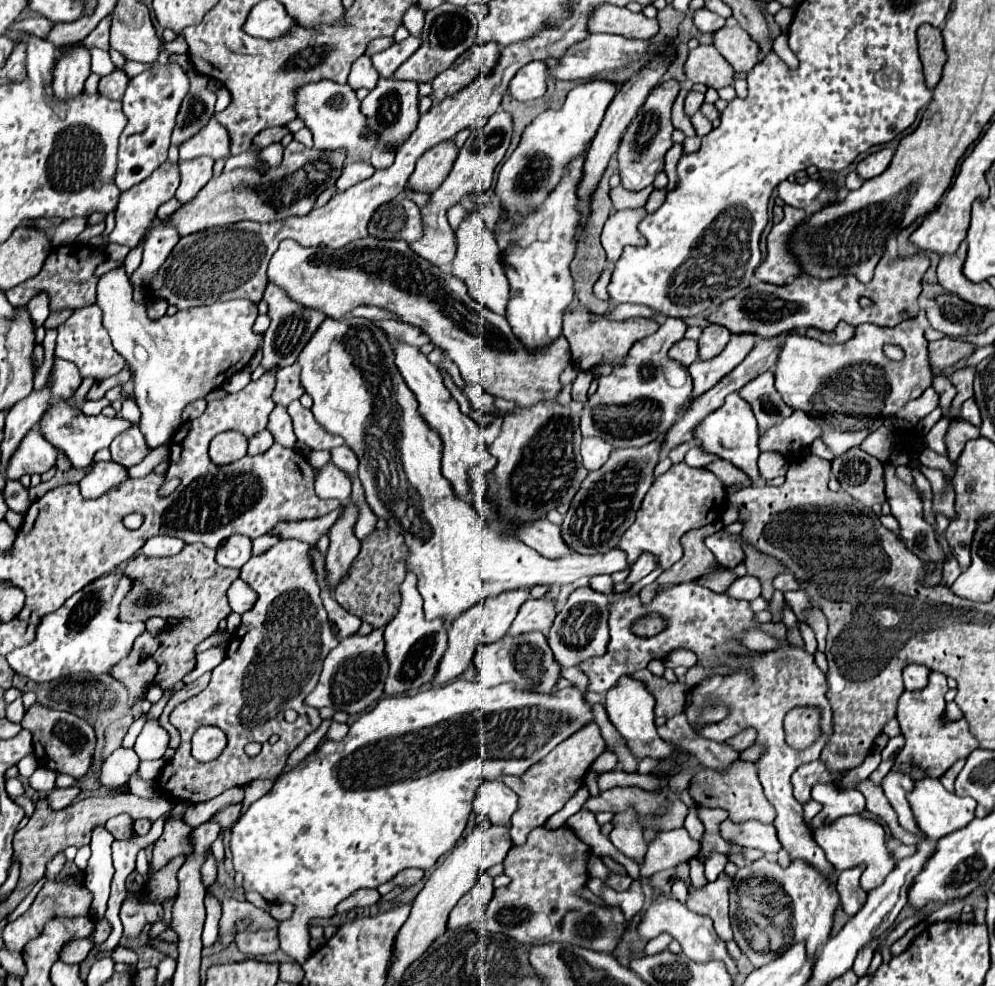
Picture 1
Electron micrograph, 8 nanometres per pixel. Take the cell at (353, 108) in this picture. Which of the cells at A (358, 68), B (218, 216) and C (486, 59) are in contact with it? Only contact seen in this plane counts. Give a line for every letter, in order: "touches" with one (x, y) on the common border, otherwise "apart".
A: touches (350, 86)
B: touches (331, 151)
C: apart

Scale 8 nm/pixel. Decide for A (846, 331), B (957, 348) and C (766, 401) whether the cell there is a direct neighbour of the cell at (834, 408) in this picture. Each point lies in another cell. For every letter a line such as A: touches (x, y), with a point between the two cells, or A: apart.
A: touches (828, 343)
B: touches (928, 357)
C: touches (780, 393)

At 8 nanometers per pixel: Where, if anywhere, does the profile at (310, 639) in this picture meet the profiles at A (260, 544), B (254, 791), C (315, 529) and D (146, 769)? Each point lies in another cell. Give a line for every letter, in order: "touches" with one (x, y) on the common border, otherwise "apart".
A: touches (268, 549)
B: touches (259, 778)
C: touches (298, 540)
D: touches (161, 771)

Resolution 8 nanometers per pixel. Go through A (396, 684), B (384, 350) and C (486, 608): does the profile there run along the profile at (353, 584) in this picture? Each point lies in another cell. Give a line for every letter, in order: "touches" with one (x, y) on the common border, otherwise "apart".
A: touches (401, 599)
B: touches (404, 542)
C: apart

